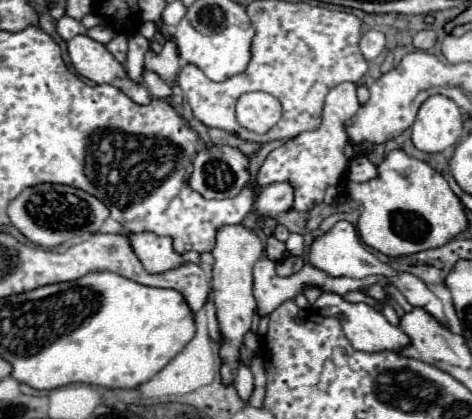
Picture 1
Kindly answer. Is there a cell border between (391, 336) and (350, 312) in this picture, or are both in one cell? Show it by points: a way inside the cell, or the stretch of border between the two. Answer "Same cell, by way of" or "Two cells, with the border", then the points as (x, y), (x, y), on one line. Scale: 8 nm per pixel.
Same cell, by way of (371, 324)

